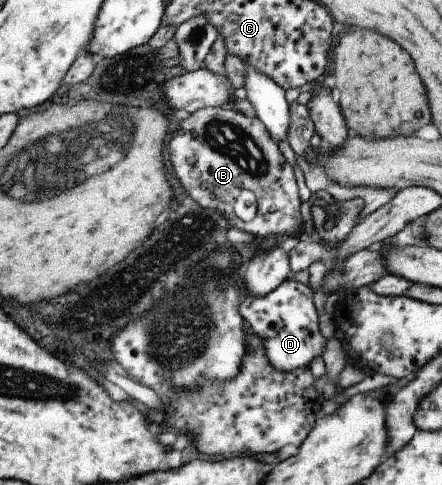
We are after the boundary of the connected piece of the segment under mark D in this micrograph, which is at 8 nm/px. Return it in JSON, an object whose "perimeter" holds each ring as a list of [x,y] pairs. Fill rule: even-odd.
{"perimeter":[[[289,277],[263,297],[243,297],[237,311],[245,323],[263,338],[263,345],[271,365],[279,371],[307,368],[316,355],[322,355],[327,339],[321,334],[321,318],[313,304],[313,290]]]}

